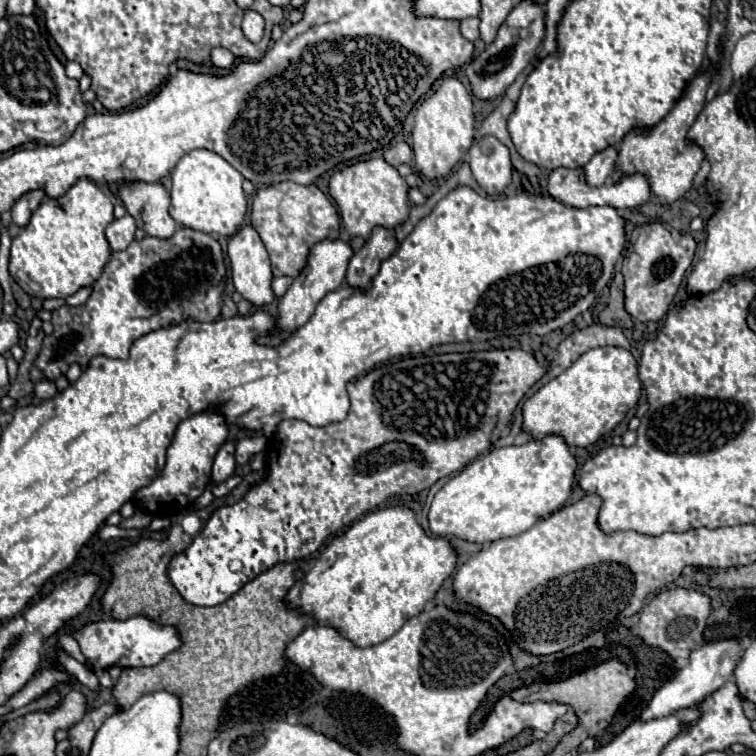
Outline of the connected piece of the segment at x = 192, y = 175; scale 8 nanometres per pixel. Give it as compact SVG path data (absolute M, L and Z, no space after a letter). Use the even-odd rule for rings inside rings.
M192 150L176 164L172 172L170 216L184 228L218 236L234 236L242 226L248 210L242 182L244 176L216 152Z

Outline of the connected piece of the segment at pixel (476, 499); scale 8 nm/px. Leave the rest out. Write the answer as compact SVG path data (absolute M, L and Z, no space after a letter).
M546 436L542 440L530 440L524 446L506 446L484 452L462 472L452 476L434 496L428 510L428 524L436 536L454 536L466 542L490 544L500 538L512 538L526 532L538 520L560 510L572 492L576 472L576 460L570 454L566 442L560 436Z

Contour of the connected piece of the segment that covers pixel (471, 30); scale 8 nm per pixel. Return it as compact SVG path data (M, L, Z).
M478 16L468 18L468 20L462 20L462 34L464 34L464 38L468 38L472 42L478 40L478 24L480 24Z

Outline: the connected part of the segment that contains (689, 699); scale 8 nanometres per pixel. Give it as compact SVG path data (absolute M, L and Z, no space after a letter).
M702 636L702 642L698 646L692 648L693 652L689 656L688 663L682 665L679 661L674 661L676 672L670 682L666 682L662 688L656 690L656 694L652 696L650 704L644 708L644 712L640 714L640 720L652 720L652 718L662 718L662 716L670 716L682 708L692 708L698 706L700 702L704 702L706 698L710 698L720 686L724 686L728 680L732 680L732 666L736 666L736 658L738 656L738 640L720 640L720 642L705 642Z

